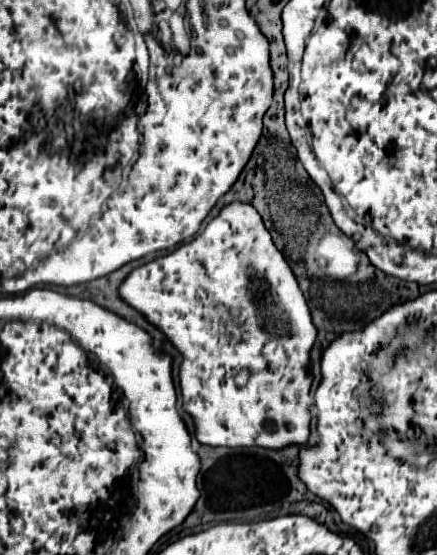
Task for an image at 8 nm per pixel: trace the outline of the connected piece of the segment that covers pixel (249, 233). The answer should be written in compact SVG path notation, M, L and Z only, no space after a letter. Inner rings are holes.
M233 202L229 206L225 206L219 216L215 216L207 228L203 230L203 234L195 236L193 240L181 244L177 250L173 250L167 256L159 256L153 262L135 268L125 282L119 288L121 298L133 306L135 310L139 310L143 316L147 316L147 320L151 324L155 324L157 328L161 328L165 332L165 336L173 342L173 346L183 354L183 364L179 370L181 376L181 396L183 396L183 406L185 410L193 416L195 420L195 428L197 428L197 440L201 444L209 444L209 446L229 446L229 448L237 448L237 446L263 446L263 448L283 448L287 444L305 444L309 438L309 388L311 388L311 378L307 372L309 366L309 350L317 338L317 330L311 322L311 314L305 302L303 292L299 290L299 284L289 268L289 264L285 262L283 254L275 248L269 230L263 226L261 216L257 214L257 210L251 204L243 204L243 202ZM247 368L249 370L249 382L245 386L237 386L235 384L235 376Z

